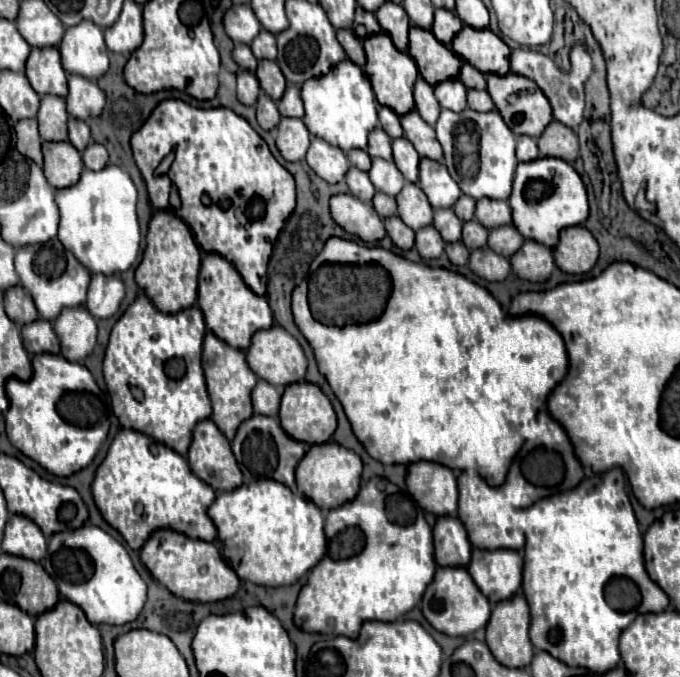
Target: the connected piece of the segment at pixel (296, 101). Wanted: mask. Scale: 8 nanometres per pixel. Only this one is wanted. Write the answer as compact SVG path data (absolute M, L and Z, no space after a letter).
M296 84L286 86L284 96L278 100L278 110L282 116L294 116L294 118L304 116L304 106L300 100L300 88Z

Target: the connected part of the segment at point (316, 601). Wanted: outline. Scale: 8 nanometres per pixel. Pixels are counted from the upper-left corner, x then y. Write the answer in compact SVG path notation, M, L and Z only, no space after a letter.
M372 482L360 488L354 500L332 508L326 516L326 538L328 538L328 552L326 556L310 570L306 586L298 594L296 610L294 610L294 624L306 632L320 632L320 634L340 634L354 638L362 622L366 620L382 620L394 622L396 618L404 616L412 610L420 600L426 584L430 584L436 562L434 562L434 546L432 546L432 530L424 520L424 512L416 508L416 520L408 526L394 524L384 514L384 492L380 492Z

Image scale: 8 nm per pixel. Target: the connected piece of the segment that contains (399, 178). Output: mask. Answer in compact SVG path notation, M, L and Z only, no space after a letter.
M372 158L372 168L370 168L368 176L370 176L374 188L388 196L396 196L404 186L404 176L396 168L396 164L382 160L382 158Z

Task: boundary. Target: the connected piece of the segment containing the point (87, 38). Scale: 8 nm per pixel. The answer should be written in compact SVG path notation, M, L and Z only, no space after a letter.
M90 20L66 28L58 50L66 74L98 80L108 70L108 48L102 28Z

